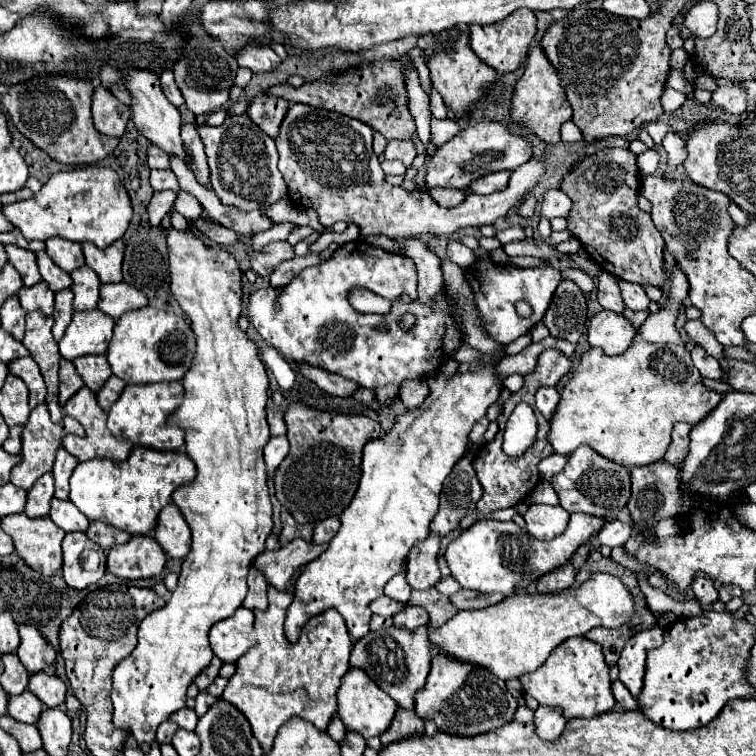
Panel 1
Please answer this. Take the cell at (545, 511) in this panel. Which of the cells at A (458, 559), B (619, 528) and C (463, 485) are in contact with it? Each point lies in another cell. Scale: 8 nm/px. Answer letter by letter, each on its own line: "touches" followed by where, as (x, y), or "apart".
A: touches (551, 538)
B: apart
C: apart

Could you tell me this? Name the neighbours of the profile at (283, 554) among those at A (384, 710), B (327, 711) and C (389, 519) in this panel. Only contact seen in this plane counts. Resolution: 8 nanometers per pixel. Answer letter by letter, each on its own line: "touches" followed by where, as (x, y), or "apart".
A: apart
B: touches (278, 590)
C: touches (304, 566)

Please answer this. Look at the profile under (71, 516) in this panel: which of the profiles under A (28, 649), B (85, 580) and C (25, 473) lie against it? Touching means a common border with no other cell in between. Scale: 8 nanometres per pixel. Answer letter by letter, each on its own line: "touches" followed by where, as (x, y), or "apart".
A: apart
B: touches (75, 531)
C: apart

